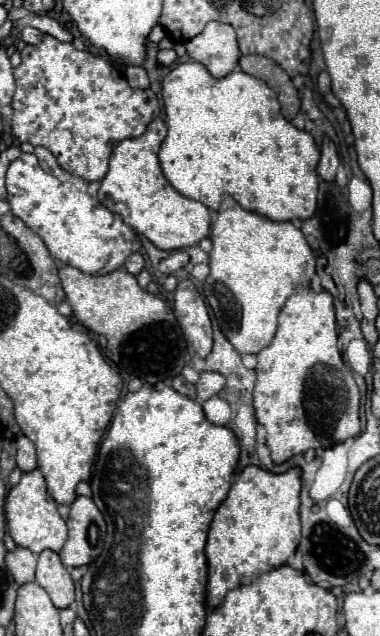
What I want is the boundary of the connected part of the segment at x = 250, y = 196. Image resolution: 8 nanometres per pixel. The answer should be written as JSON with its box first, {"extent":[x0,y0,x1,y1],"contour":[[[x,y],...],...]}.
{"extent":[158,61,320,221],"contour":[[[186,61],[186,63],[180,63],[176,65],[162,81],[162,102],[164,106],[165,123],[168,127],[168,135],[166,139],[162,141],[162,147],[158,151],[158,159],[160,159],[160,165],[162,165],[162,171],[166,175],[166,179],[170,181],[170,185],[182,193],[184,197],[188,199],[194,199],[194,201],[200,201],[204,203],[208,209],[218,209],[220,205],[220,193],[228,193],[232,195],[244,209],[248,211],[256,211],[272,221],[294,221],[294,219],[308,219],[312,217],[312,213],[316,211],[316,193],[318,193],[318,173],[316,173],[316,165],[320,161],[320,153],[316,149],[316,143],[312,139],[310,133],[302,131],[302,129],[296,129],[290,121],[286,121],[280,113],[280,105],[278,105],[278,99],[276,99],[276,93],[260,79],[244,73],[244,71],[232,71],[228,73],[226,77],[222,79],[214,79],[208,69],[202,65],[202,63],[196,63],[196,61]]]}

